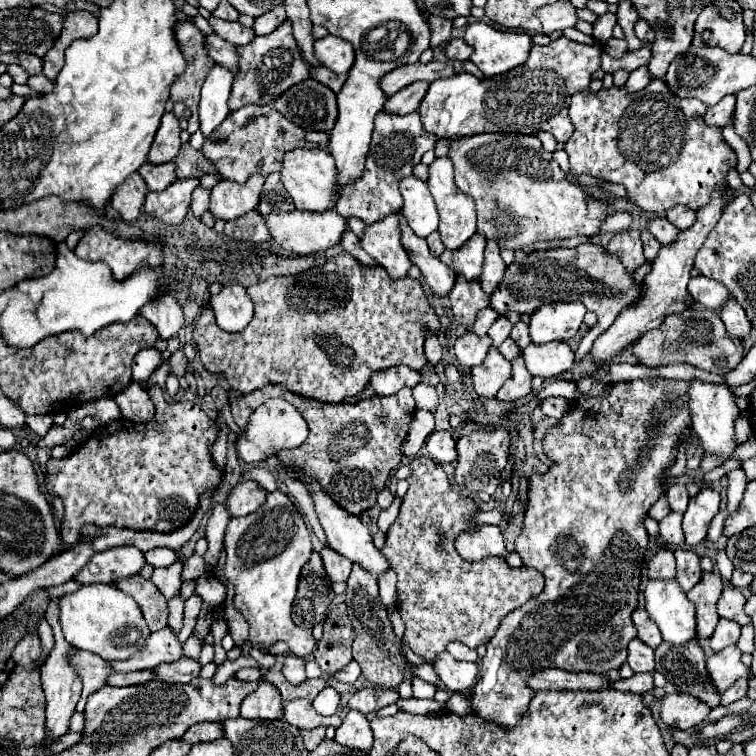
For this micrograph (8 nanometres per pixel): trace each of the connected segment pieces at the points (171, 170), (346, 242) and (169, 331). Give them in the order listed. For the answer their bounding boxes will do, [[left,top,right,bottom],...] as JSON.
[[141,162,177,190],[341,230,377,266],[139,294,185,340]]

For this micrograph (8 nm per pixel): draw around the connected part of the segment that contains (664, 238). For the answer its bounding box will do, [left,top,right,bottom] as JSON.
[647,218,679,246]

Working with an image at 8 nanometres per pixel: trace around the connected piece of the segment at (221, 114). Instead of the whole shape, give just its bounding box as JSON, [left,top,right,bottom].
[199,64,233,138]

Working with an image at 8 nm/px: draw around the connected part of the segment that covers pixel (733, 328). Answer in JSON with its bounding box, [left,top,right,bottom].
[721,300,751,338]

